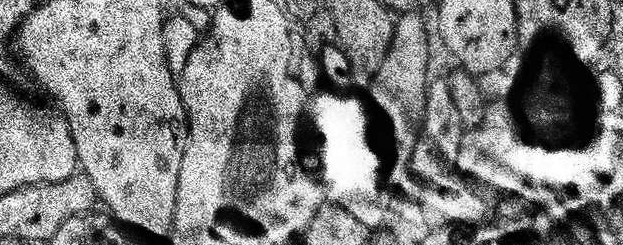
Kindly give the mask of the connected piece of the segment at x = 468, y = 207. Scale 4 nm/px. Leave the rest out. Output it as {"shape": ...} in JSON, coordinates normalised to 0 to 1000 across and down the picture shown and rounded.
{"shape":[[[695,322],[684,380],[684,494],[674,559],[669,612],[660,653],[660,698],[681,731],[697,735],[697,767],[684,767],[674,792],[681,886],[692,935],[732,931],[737,922],[774,922],[790,882],[790,849],[780,837],[780,816],[766,763],[756,759],[740,714],[711,718],[713,682],[730,682],[737,637],[740,580],[748,527],[734,461],[732,416],[727,412],[726,367],[717,322]]]}

